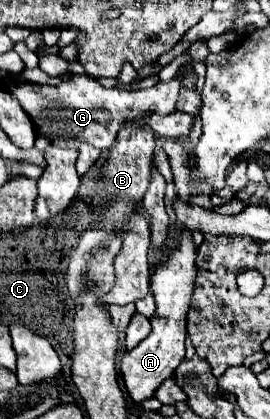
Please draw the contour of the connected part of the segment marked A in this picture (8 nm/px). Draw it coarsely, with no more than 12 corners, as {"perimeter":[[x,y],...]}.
{"perimeter":[[189,228],[171,230],[151,274],[151,334],[121,358],[133,402],[185,358],[197,276]]}

